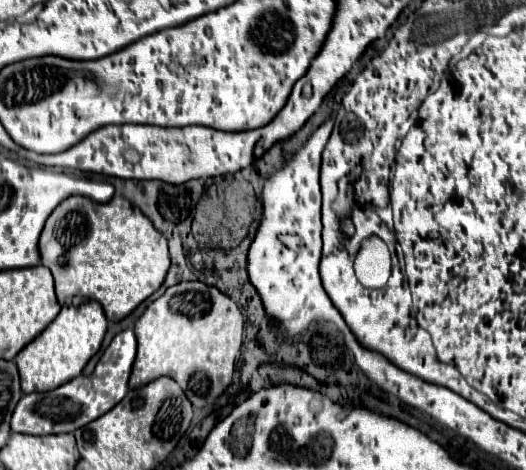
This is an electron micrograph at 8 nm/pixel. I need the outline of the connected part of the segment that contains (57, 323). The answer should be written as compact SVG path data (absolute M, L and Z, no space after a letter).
M90 301L78 309L62 307L58 317L16 355L22 391L24 393L50 391L78 377L84 365L90 361L90 357L100 349L104 333L106 333L106 317L104 309L96 301Z

